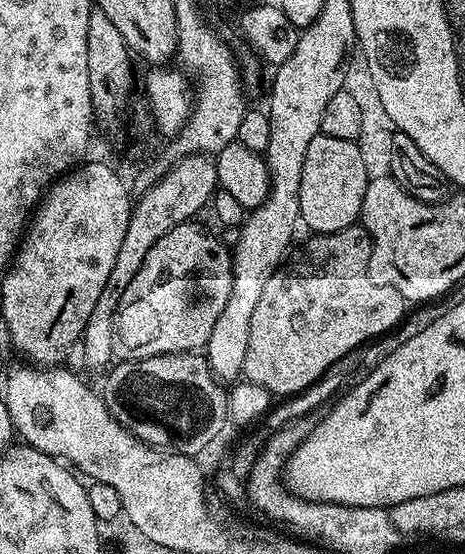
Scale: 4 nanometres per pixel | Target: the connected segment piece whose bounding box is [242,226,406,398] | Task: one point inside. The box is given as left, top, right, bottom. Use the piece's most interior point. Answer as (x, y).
(321, 303)

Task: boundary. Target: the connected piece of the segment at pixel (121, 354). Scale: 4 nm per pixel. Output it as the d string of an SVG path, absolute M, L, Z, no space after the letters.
M200 222L179 224L174 226L174 230L162 234L162 238L158 238L158 242L154 242L154 246L150 246L150 254L146 254L146 258L142 262L142 270L138 270L138 274L134 274L134 282L130 282L130 286L126 286L126 294L122 294L122 302L118 302L118 310L114 317L114 353L121 361L145 360L175 352L196 352L207 345L210 334L214 330L214 322L218 322L218 314L222 314L222 310L226 310L226 302L230 298L232 253L229 245L224 245L214 233L207 232L202 225L196 223Z

